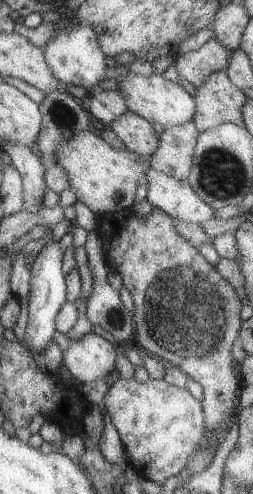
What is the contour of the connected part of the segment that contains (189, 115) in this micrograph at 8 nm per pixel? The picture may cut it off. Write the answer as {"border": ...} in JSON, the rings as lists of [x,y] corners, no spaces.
{"border":[[[122,71],[122,75],[117,90],[122,91],[124,97],[128,99],[130,110],[146,117],[152,123],[161,123],[166,129],[172,126],[186,125],[186,123],[194,121],[194,117],[198,113],[197,98],[180,83],[174,83],[174,81],[163,77],[162,74],[146,77],[142,74]]]}

